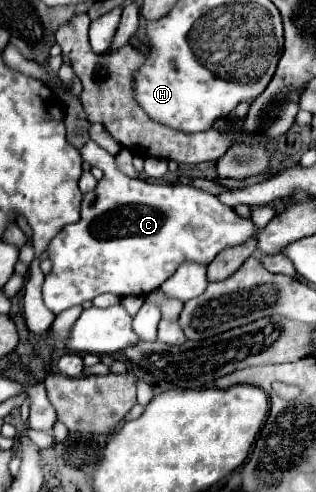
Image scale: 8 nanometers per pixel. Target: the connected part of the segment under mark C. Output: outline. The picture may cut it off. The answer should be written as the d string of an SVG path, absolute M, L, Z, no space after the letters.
M89 141L89 145L81 147L81 157L99 167L105 175L93 191L83 195L81 219L73 225L65 225L47 247L53 269L49 275L45 275L43 301L55 315L73 305L81 305L83 301L91 301L101 293L115 293L119 297L149 295L151 291L159 289L161 283L169 279L183 261L211 263L225 247L245 243L253 233L257 233L257 227L251 219L239 217L209 191L197 189L193 185L145 183L141 179L123 175L115 165L115 157L101 149L95 141Z

